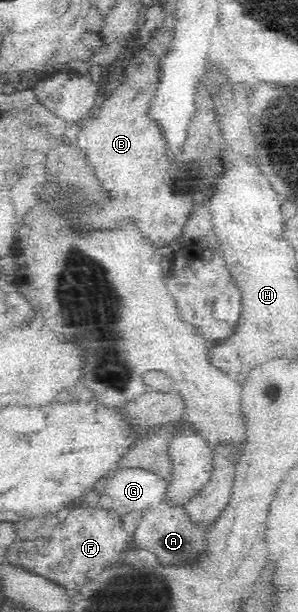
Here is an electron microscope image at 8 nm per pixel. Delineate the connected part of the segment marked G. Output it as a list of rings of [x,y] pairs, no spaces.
[[[120,469],[102,490],[106,503],[114,503],[122,516],[141,514],[164,501],[166,481],[144,469]]]

